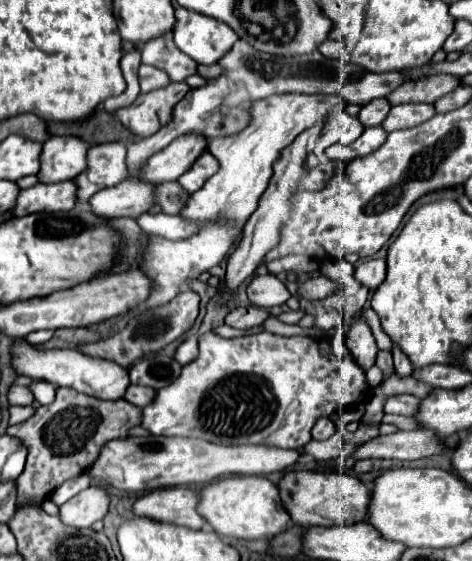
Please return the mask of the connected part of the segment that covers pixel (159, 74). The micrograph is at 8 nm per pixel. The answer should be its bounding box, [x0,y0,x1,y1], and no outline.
[139,64,169,92]

